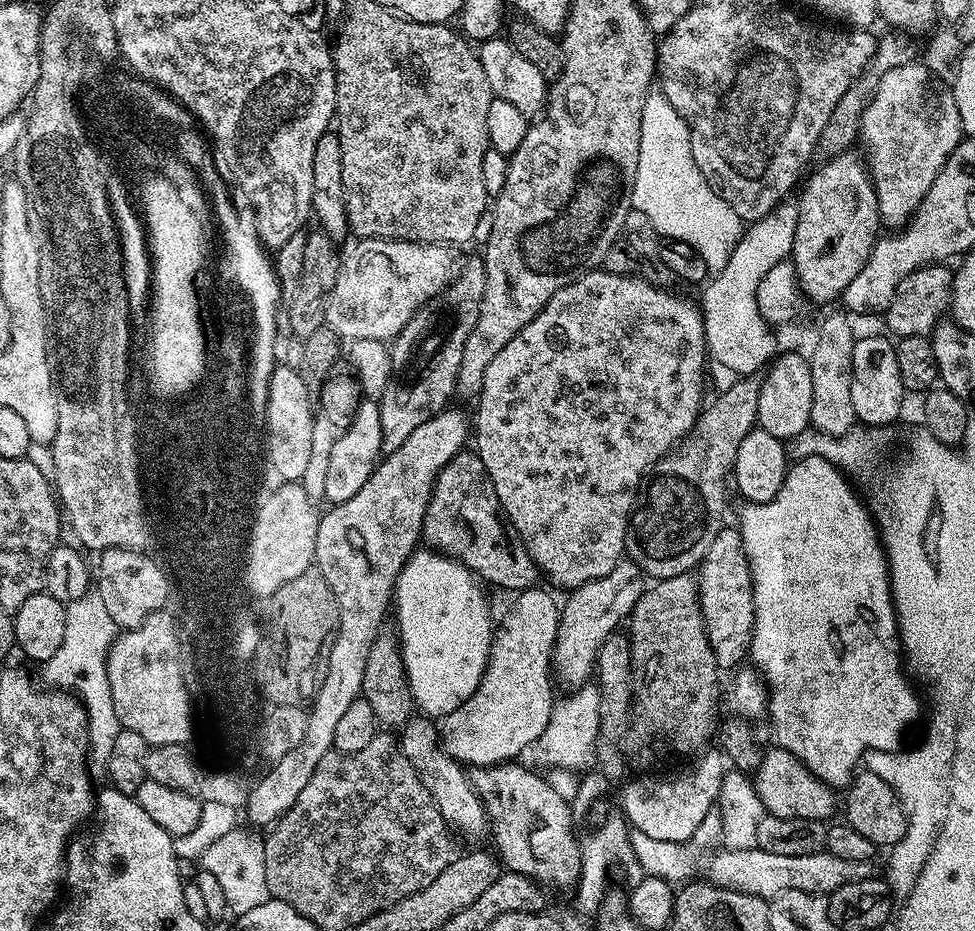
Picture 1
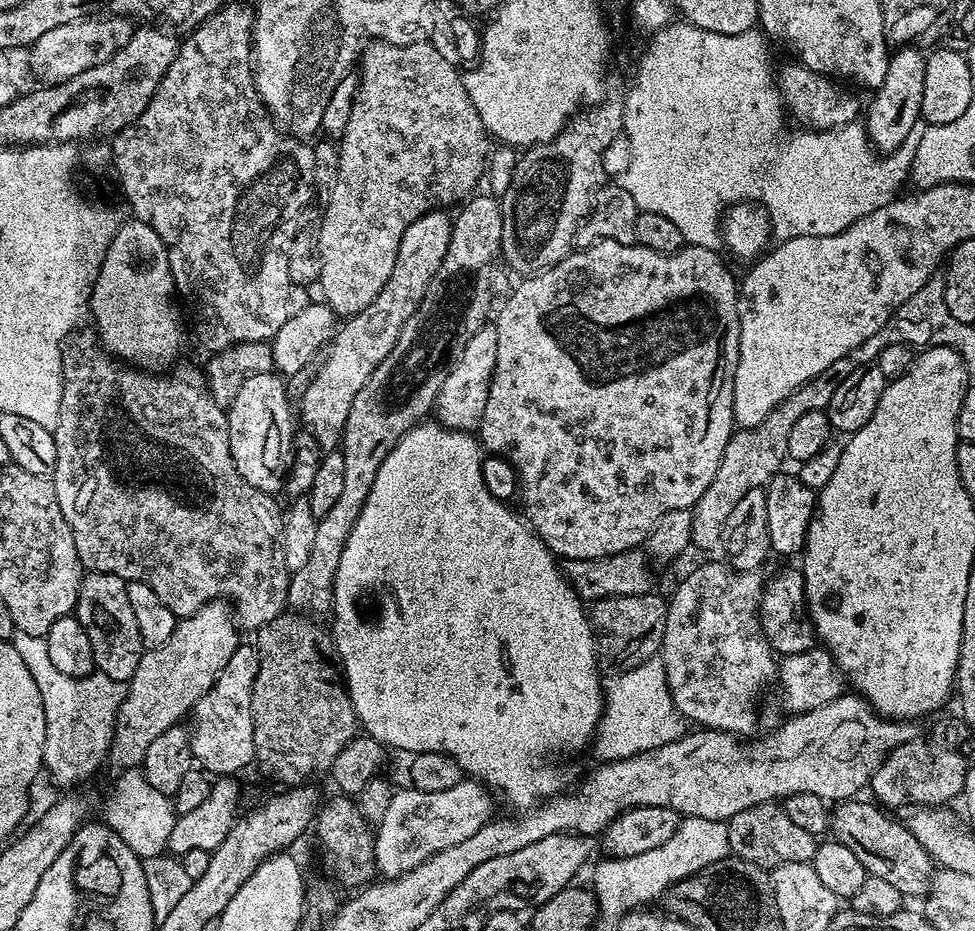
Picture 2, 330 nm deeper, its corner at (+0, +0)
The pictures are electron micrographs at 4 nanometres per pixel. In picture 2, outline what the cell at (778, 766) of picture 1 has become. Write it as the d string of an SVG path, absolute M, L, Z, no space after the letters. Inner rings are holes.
M853 798L831 809L830 832L835 840L842 842L858 857L858 862L867 870L869 876L883 878L890 882L894 890L905 897L923 897L929 891L934 875L934 861L928 855L918 838L908 828L907 823L891 820L889 813L875 803L867 804L864 798Z

